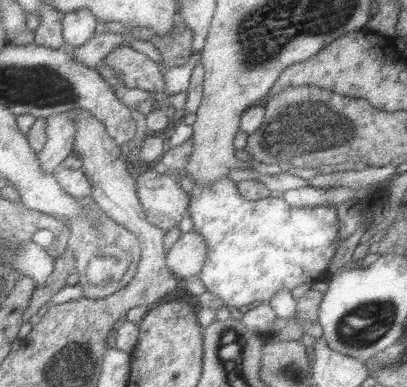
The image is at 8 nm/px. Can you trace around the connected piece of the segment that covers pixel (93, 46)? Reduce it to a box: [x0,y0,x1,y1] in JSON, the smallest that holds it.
[68,33,124,67]

